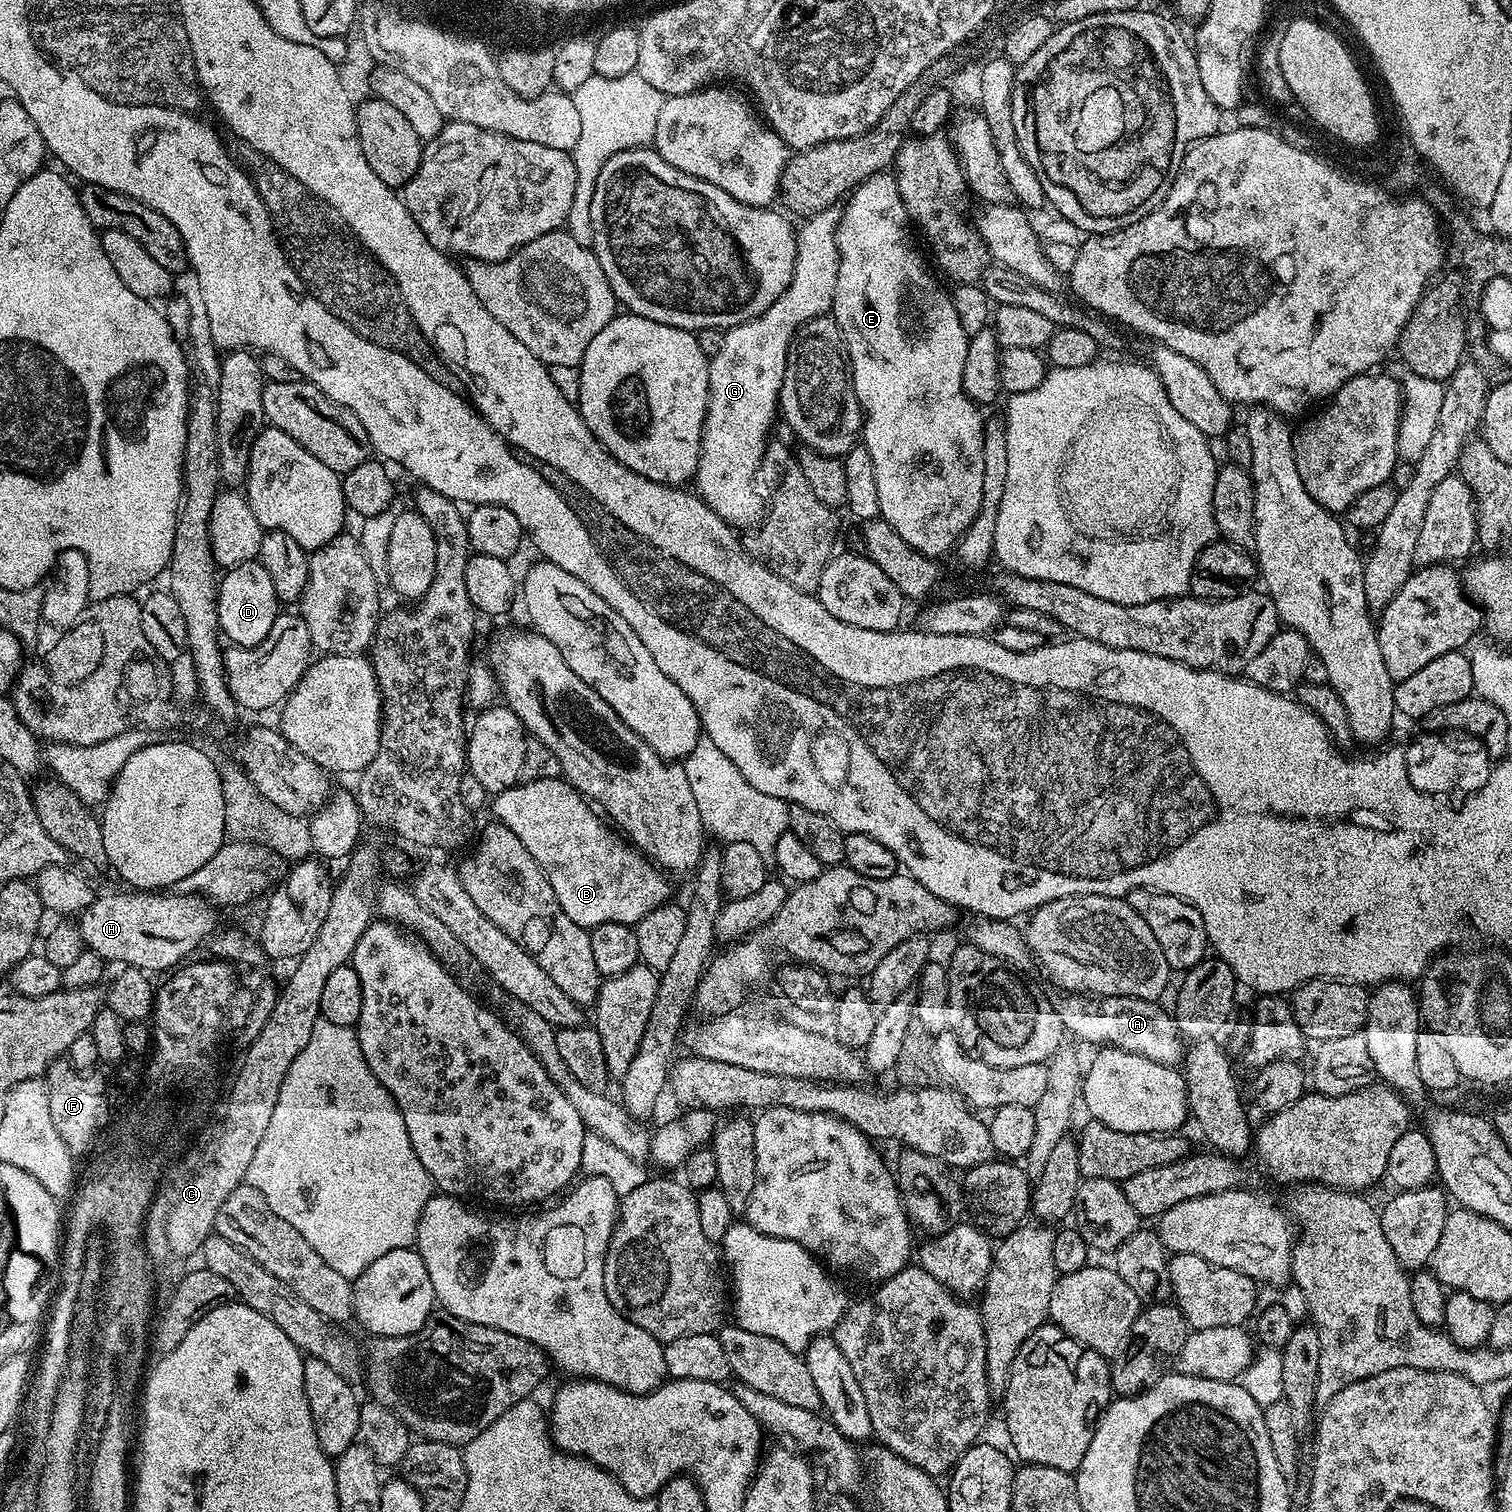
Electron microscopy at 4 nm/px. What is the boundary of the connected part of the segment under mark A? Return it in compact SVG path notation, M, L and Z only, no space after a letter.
M1061 991L1051 997L1058 1018L1062 1018L1065 1033L1077 1036L1088 1044L1126 1050L1150 1058L1167 1068L1183 1065L1186 1044L1178 1035L1176 1017L1156 1000L1143 1000L1137 996L1094 997L1079 992Z

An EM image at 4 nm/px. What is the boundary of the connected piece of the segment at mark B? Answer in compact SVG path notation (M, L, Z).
M563 778L518 782L513 788L495 793L490 800L491 808L496 815L493 817L514 830L522 846L530 850L534 862L538 862L546 874L558 898L558 906L562 906L562 910L566 910L566 918L570 918L570 922L578 922L578 926L589 930L597 928L602 922L635 926L639 920L646 918L646 914L650 914L650 910L662 906L671 897L668 896L672 892L672 884L667 880L669 877L637 847L621 839L607 823L604 825L600 821L601 813Z

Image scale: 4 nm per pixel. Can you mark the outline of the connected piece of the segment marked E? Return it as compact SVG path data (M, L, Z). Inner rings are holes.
M888 170L876 172L851 189L847 200L848 205L843 205L840 222L836 226L836 245L840 251L840 265L838 266L838 286L834 290L834 302L830 315L842 334L845 348L848 349L852 385L864 414L862 443L866 450L870 450L870 458L874 461L874 479L878 482L880 516L886 522L890 522L890 526L894 526L895 533L902 538L902 542L906 542L906 546L918 550L923 556L940 558L943 552L951 553L955 549L960 537L974 522L982 506L982 438L984 437L985 417L980 416L981 409L963 390L963 371L966 365L969 337L958 322L951 295L947 291L944 293L936 285L935 278L928 273L928 268L924 265L924 260L920 257L911 234L908 233L908 228L910 229L908 211L904 209L904 203L898 194L895 175Z

